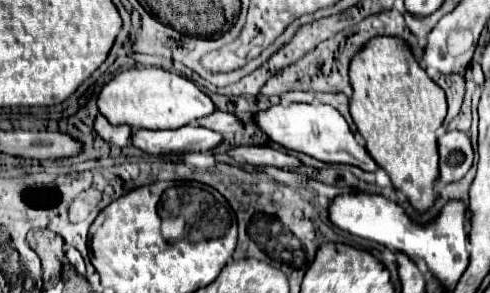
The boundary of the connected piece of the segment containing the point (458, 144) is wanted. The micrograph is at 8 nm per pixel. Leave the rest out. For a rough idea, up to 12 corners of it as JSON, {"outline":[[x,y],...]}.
{"outline":[[462,132],[438,138],[442,184],[472,166],[472,144]]}

